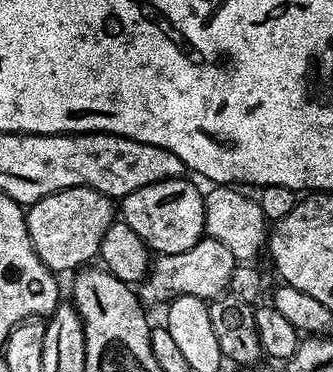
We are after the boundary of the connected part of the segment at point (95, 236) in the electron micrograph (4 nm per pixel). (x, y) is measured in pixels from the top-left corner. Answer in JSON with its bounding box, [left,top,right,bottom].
[27,188,118,274]

